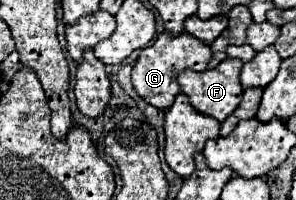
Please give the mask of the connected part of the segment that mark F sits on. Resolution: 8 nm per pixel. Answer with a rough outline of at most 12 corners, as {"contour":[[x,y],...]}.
{"contour":[[241,61],[177,75],[195,111],[223,121],[241,103]]}

